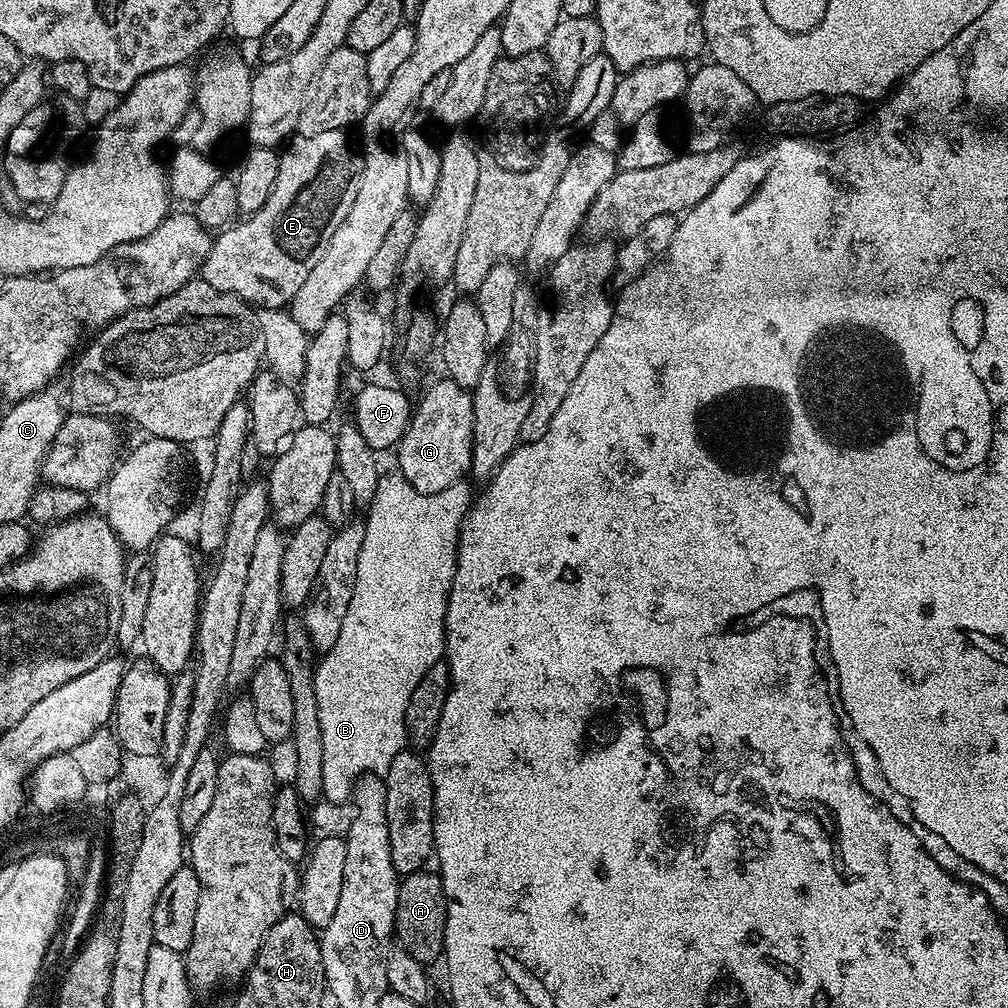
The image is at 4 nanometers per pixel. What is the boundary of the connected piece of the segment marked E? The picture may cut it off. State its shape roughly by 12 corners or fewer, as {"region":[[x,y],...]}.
{"region":[[341,130],[296,136],[265,205],[199,271],[291,305],[362,182]]}

